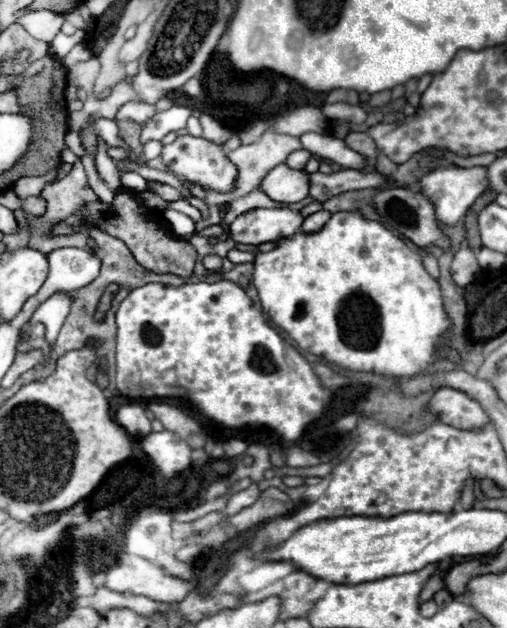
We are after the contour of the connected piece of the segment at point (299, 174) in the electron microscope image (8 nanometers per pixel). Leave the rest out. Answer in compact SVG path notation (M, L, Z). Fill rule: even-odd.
M286 164L276 166L260 184L260 188L276 202L300 202L308 196L310 174L304 170L292 170Z

